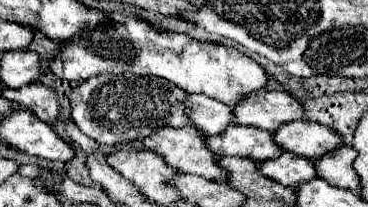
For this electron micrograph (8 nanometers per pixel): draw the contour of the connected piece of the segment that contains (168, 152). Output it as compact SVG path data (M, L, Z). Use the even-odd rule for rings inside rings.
M166 126L166 128L154 130L154 134L144 138L142 144L144 144L146 150L162 154L168 166L172 166L172 168L176 168L184 174L196 174L196 176L202 176L202 178L208 178L208 180L214 180L214 182L226 182L226 178L228 178L228 170L218 166L216 156L212 154L212 150L208 150L206 136L200 134L194 126L184 126L184 128L178 128L178 130Z

